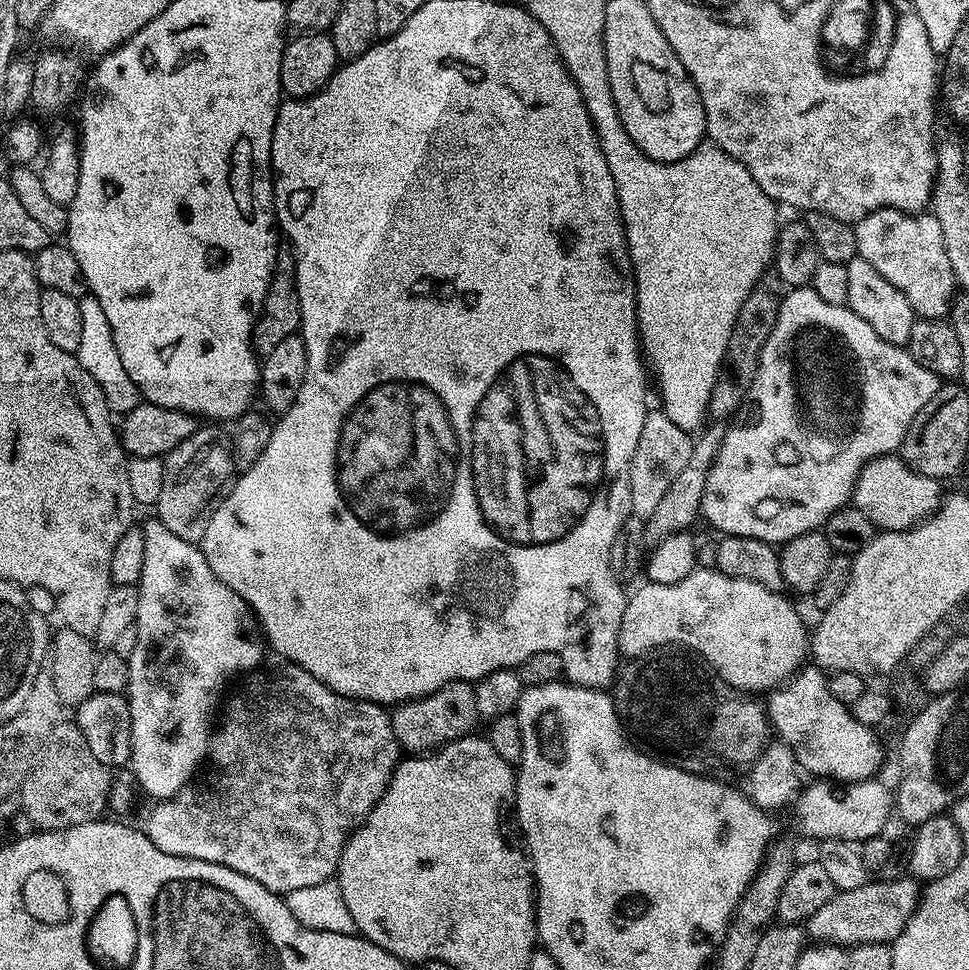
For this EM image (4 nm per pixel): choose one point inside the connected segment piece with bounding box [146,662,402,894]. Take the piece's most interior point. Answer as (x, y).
(301, 766)

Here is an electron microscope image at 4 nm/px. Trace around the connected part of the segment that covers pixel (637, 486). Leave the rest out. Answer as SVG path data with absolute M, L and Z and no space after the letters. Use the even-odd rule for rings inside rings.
M649 409L644 416L642 432L639 434L638 446L635 447L631 462L631 513L633 515L646 520L656 510L658 502L662 500L674 478L681 473L682 464L690 460L693 443L691 435L675 426L674 422L666 417L663 409Z

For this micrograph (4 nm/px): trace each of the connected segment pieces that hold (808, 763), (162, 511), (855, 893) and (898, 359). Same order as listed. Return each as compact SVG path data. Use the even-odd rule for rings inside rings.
M801 668L767 700L766 715L775 735L777 732L780 735L777 737L790 746L805 773L813 772L813 777L831 778L836 782L870 780L877 775L884 760L884 748L876 737L877 729L858 722L849 705L838 702L838 698L830 694L823 668Z
M200 426L197 427L190 438L163 457L164 473L162 474L162 494L158 494L158 502L154 505L155 515L166 526L166 530L171 530L178 534L188 544L199 545L206 534L206 526L210 526L210 518L214 518L214 510L228 497L232 487L236 485L238 473L234 466L232 457L232 441L229 433L224 432L220 426Z
M905 874L897 880L869 879L857 889L837 891L806 922L806 936L818 944L839 944L845 950L857 948L859 944L887 944L897 940L920 903L922 888L911 875Z
M856 256L846 264L846 294L848 295L847 306L830 306L830 302L822 302L812 287L794 288L783 293L778 310L777 321L770 336L766 338L762 346L760 357L757 360L757 372L754 374L752 385L747 392L747 407L752 407L752 413L748 420L741 424L729 427L724 433L724 440L720 443L720 449L716 460L712 463L712 469L708 471L706 478L706 490L700 503L703 519L708 519L714 527L724 536L745 536L746 538L758 538L773 546L783 545L790 538L798 538L798 534L806 534L823 529L828 521L839 508L845 507L851 501L852 491L856 485L858 474L871 462L875 456L891 456L903 445L906 434L910 430L910 422L934 398L936 391L942 387L939 376L935 376L926 366L922 366L908 353L907 345L912 325L918 317L906 294L898 290L898 286L886 282L870 262L866 262L860 256Z

